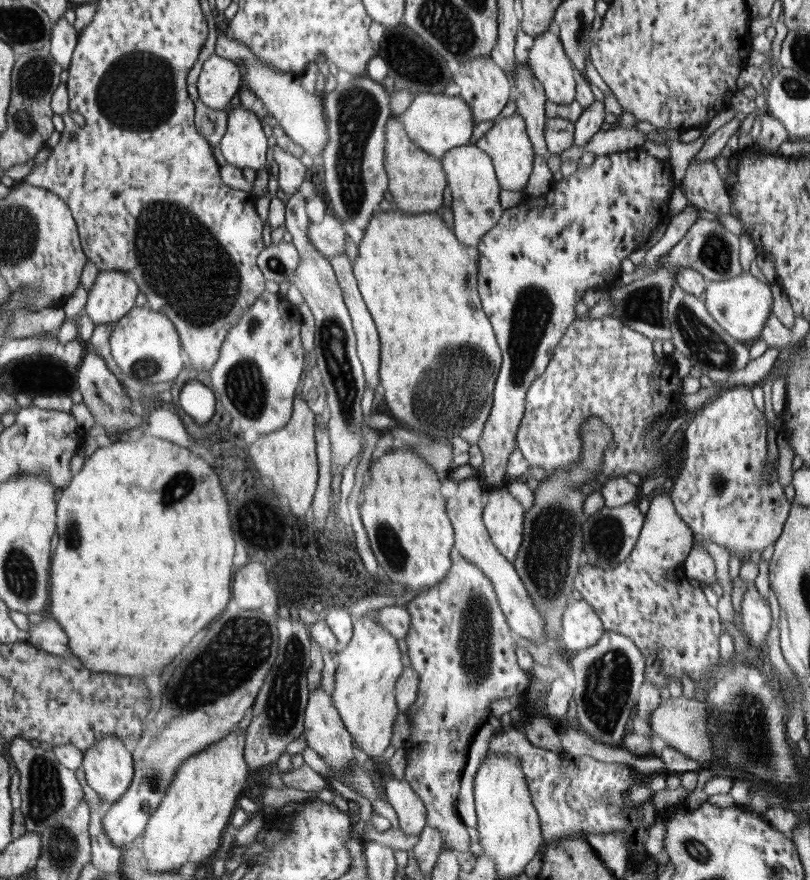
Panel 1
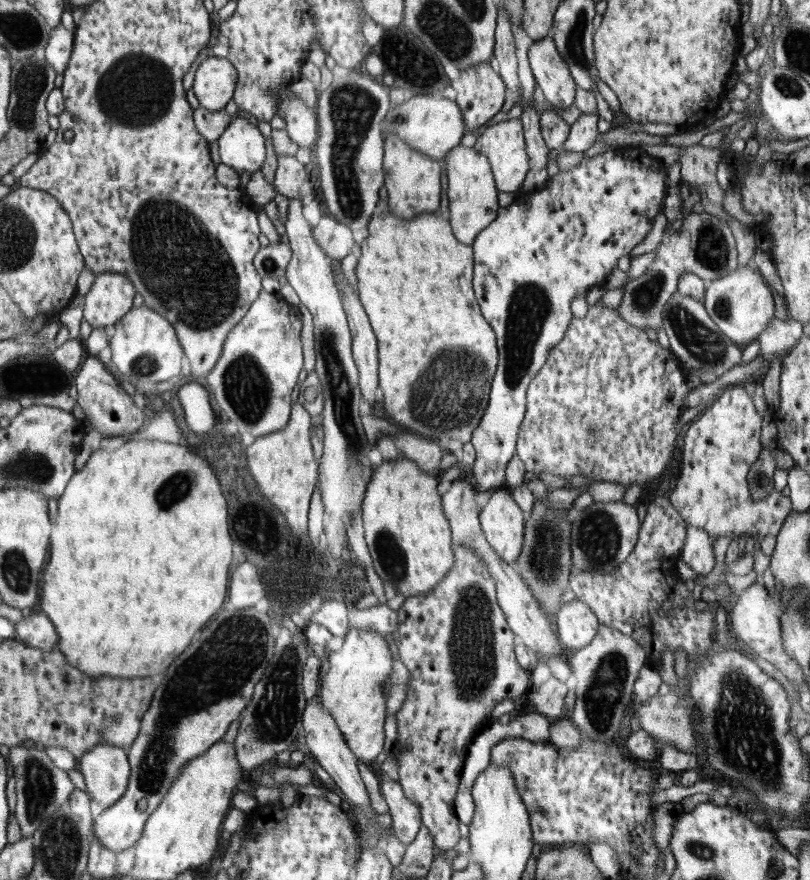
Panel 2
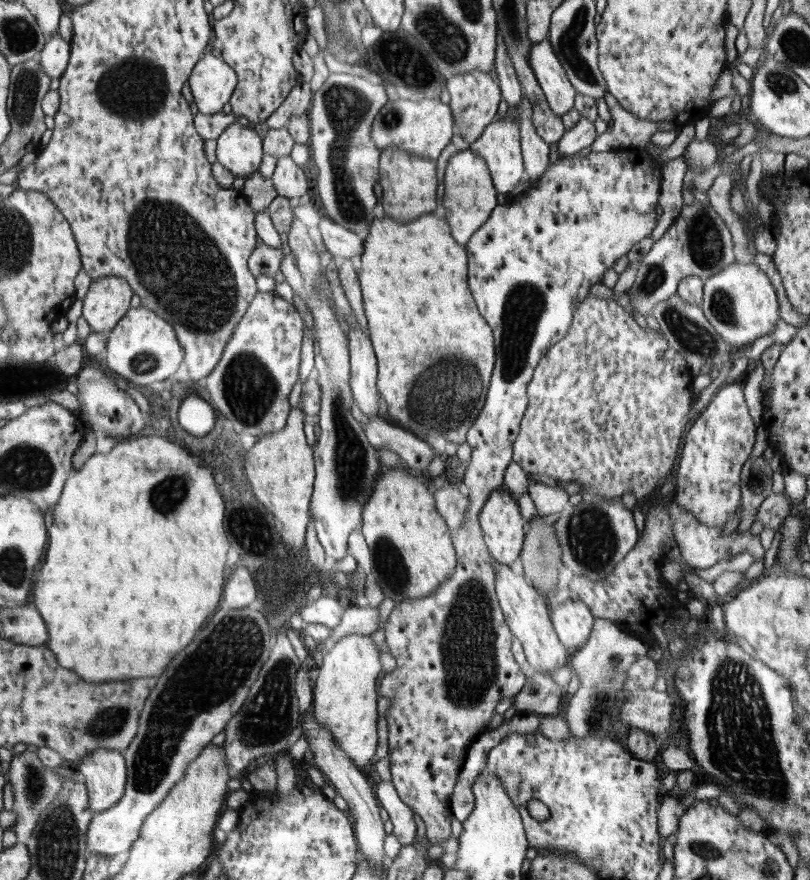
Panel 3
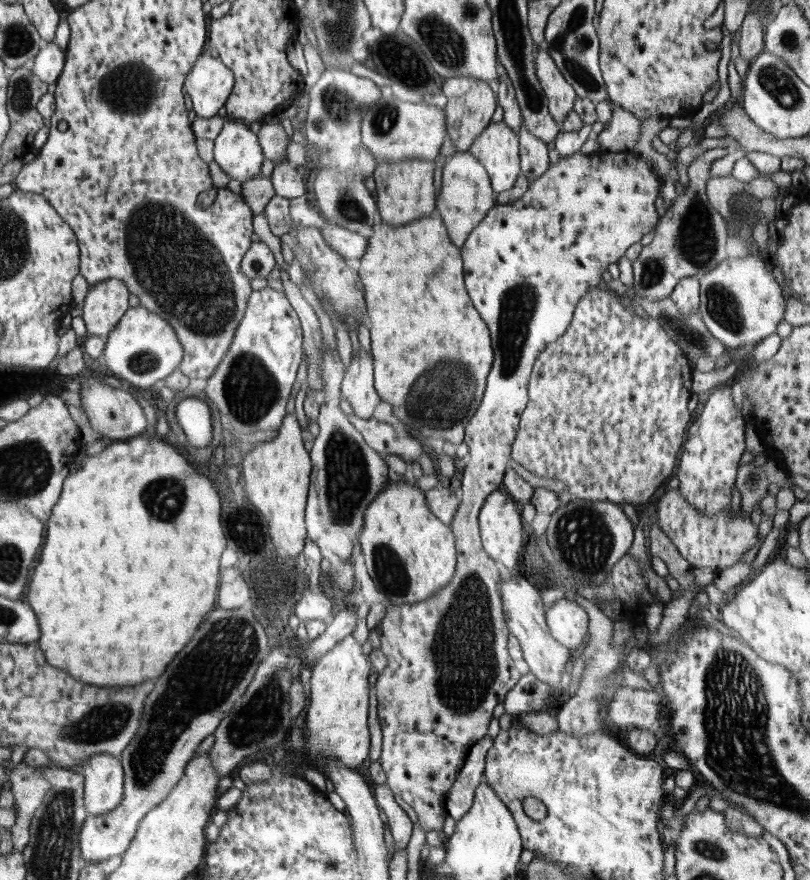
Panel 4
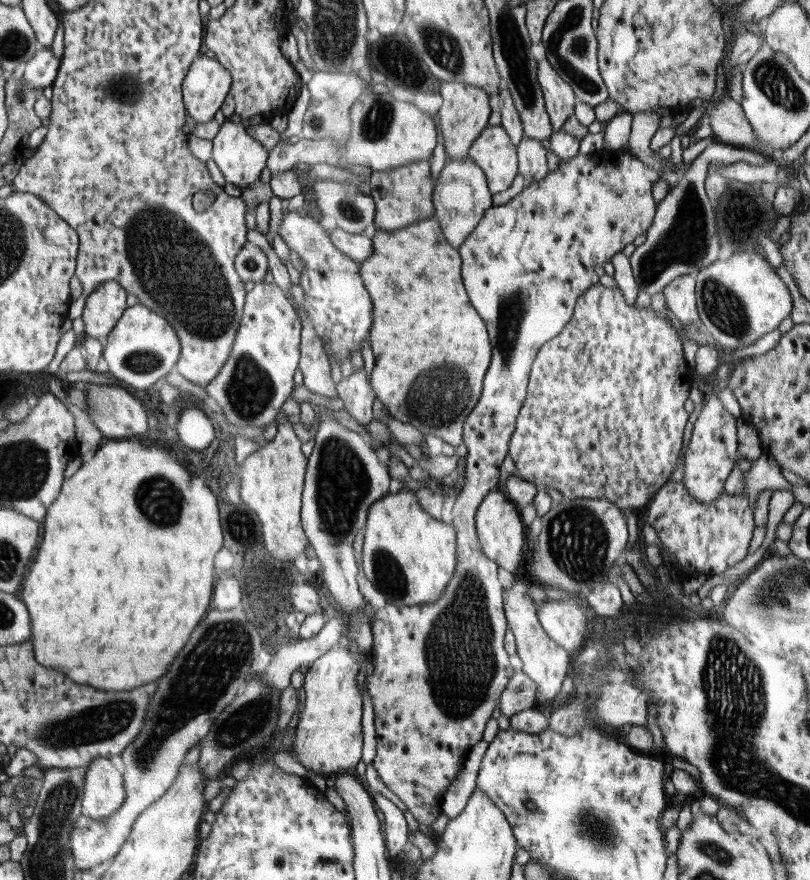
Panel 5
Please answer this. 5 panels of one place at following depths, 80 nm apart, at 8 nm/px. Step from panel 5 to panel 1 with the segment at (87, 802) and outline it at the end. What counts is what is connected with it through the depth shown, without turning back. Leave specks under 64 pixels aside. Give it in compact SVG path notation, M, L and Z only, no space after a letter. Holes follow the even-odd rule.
M116 736L96 742L83 754L81 767L88 784L104 803L119 801L133 782L133 754Z

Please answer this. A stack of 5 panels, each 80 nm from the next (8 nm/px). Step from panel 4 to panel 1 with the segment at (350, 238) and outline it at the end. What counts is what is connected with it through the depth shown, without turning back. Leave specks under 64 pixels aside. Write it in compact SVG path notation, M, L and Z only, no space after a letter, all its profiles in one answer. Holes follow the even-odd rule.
M325 215L320 223L309 223L309 241L324 257L330 258L345 253L347 234L342 227L343 223L336 216L330 215Z

